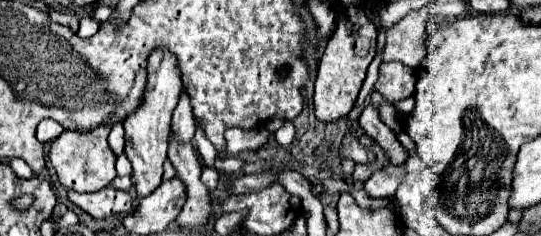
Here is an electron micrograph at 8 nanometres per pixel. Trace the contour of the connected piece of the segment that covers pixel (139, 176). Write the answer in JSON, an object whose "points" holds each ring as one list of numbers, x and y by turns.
{"points":[[158,47,148,55,148,85,142,95,142,103,124,121,126,129,126,157,132,163,132,179,136,193,140,197,150,195,162,183,162,163,168,151,170,115,178,105,178,95,182,91,182,79,178,71,178,61,166,47]]}

